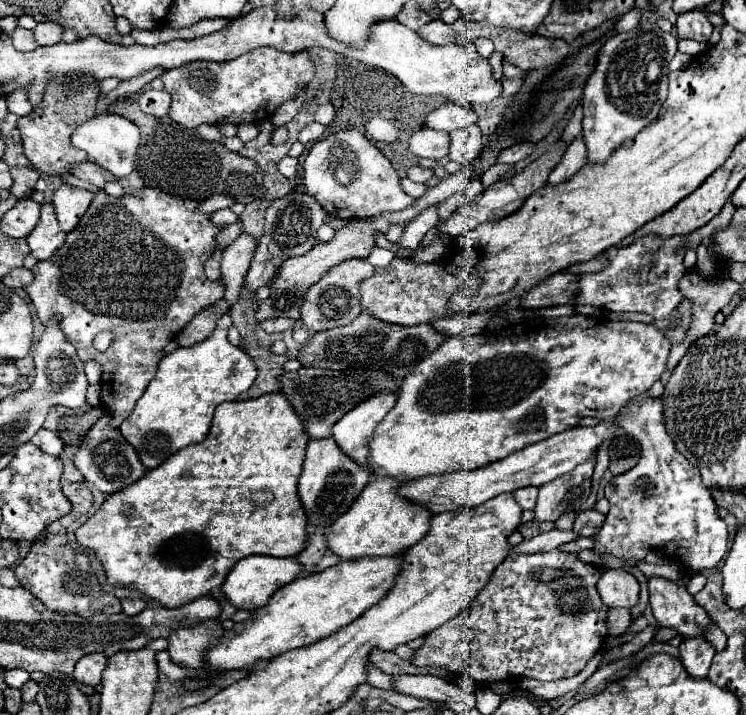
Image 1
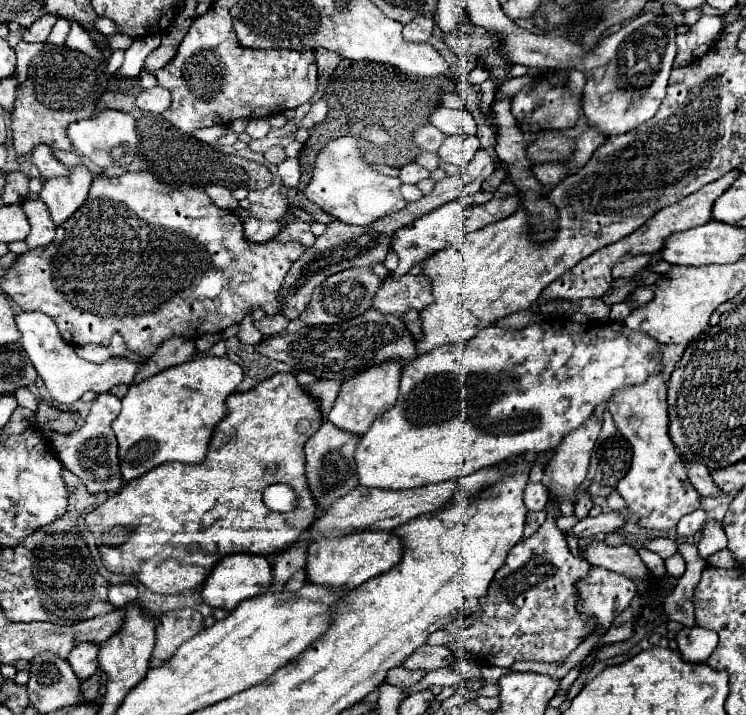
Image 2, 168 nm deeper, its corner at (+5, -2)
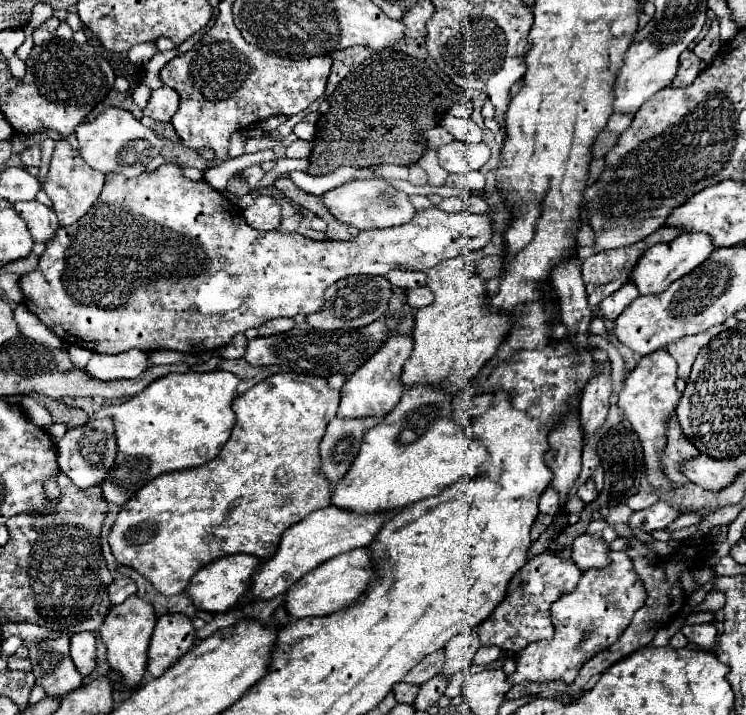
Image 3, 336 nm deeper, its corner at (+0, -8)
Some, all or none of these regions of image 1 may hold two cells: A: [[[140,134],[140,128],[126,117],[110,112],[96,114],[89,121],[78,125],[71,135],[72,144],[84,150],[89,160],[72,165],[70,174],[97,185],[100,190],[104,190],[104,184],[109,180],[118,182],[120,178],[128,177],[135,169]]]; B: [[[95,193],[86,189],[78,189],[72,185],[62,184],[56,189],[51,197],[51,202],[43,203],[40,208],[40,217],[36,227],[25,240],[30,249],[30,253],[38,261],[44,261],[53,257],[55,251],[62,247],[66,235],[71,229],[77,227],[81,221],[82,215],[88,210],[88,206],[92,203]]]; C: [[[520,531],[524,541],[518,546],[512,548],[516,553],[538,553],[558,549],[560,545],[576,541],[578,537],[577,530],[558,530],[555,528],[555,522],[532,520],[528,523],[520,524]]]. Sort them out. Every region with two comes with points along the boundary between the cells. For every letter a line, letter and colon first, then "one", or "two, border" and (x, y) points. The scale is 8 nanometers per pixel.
A: two, border (89, 160), (94, 161), (106, 171), (119, 178)
B: two, border (51, 202), (50, 204), (55, 212), (55, 218), (59, 227), (67, 233)
C: two, border (554, 528), (552, 527), (524, 540)

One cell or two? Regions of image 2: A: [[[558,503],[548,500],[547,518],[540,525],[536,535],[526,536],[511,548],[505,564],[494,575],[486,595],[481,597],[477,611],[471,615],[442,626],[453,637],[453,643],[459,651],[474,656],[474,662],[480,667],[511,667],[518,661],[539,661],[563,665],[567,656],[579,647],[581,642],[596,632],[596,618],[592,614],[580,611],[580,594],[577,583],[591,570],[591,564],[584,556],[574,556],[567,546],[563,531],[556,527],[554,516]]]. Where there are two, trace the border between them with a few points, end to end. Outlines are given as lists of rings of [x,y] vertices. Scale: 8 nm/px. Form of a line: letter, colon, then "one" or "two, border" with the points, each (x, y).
A: one

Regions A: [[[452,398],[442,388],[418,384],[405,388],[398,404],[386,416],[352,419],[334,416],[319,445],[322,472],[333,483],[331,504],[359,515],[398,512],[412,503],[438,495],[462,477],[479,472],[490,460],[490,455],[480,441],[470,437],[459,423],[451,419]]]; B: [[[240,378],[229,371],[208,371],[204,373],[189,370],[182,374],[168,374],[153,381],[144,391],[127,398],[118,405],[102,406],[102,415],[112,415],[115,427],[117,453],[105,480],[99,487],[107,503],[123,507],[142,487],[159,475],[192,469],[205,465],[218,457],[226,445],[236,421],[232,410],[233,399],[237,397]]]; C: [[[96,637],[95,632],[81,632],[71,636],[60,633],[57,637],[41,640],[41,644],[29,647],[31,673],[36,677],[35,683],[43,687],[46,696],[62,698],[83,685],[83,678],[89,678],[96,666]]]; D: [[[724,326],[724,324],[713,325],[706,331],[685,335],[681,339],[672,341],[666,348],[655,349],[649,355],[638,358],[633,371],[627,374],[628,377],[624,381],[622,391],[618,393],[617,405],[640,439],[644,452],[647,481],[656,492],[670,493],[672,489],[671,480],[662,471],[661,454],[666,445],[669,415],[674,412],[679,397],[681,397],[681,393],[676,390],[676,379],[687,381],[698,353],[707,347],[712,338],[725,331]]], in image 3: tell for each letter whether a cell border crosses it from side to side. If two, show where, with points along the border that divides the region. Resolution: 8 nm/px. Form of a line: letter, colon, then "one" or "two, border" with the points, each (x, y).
A: two, border (384, 416), (382, 420), (363, 435), (351, 465), (333, 486)
B: one
C: two, border (71, 636), (68, 648), (69, 657), (82, 678)
D: two, border (664, 348), (675, 360), (677, 365), (676, 374), (679, 377)

